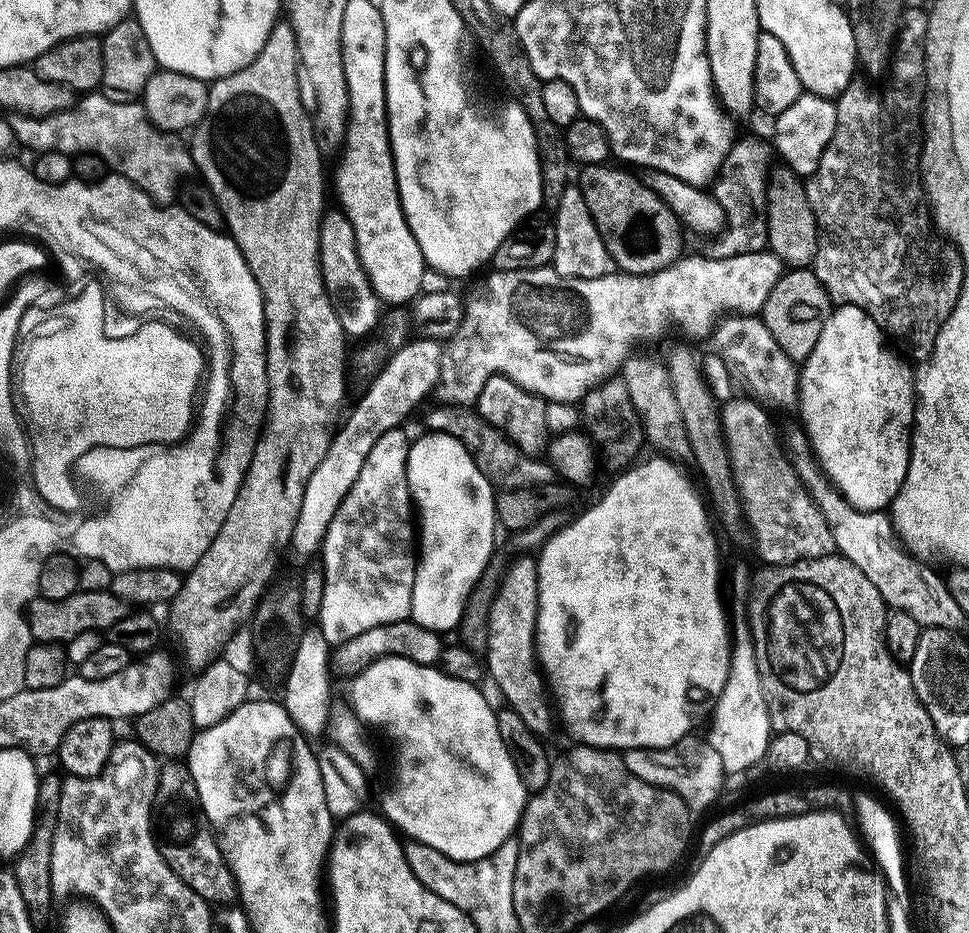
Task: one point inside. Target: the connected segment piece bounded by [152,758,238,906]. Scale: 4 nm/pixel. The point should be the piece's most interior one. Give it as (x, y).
(186, 839)

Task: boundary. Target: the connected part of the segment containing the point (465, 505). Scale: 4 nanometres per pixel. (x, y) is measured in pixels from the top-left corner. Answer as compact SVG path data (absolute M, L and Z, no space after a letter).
M428 430L425 433L417 440L415 437L408 450L408 489L412 491L412 502L418 513L418 559L410 618L418 626L426 626L428 632L447 634L459 625L468 595L481 583L483 576L480 575L492 556L492 543L498 533L497 493L492 492L493 481L478 470L474 458L458 438L445 432Z

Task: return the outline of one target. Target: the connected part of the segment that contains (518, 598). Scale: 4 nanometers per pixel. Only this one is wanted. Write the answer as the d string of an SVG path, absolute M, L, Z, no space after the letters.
M520 554L508 568L500 589L495 589L492 604L488 610L488 651L486 653L486 672L496 679L500 692L507 703L517 709L524 721L533 730L541 730L548 724L544 708L540 705L540 684L532 673L534 668L534 641L536 639L536 611L540 605L537 561L531 555Z

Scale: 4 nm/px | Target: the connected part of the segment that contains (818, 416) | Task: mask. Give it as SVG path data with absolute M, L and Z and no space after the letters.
M840 304L828 315L828 320L822 326L822 334L818 334L818 342L814 342L814 348L803 360L798 368L798 405L800 404L800 420L804 423L804 432L808 435L810 451L816 458L817 464L823 470L825 476L832 481L832 485L848 499L856 508L864 512L878 512L887 509L892 499L898 494L902 482L906 478L908 469L908 455L912 452L912 425L914 423L914 372L908 364L899 356L901 353L895 347L888 348L884 329L878 327L874 318L868 312L863 312L853 304Z

